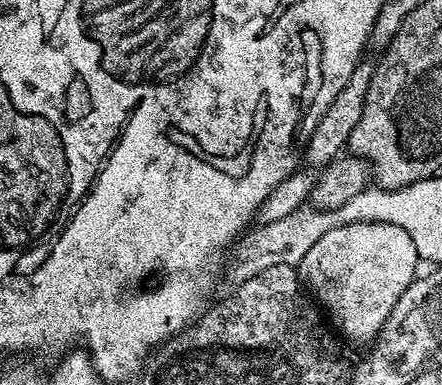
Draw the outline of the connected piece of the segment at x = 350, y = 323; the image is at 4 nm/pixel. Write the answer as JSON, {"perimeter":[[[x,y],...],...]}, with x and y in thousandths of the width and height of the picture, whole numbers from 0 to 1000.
{"perimeter":[[[803,577],[758,587],[733,605],[686,665],[672,691],[672,712],[756,847],[760,842],[792,878],[842,883],[855,870],[896,779],[941,722],[948,686],[943,647],[914,592],[871,577]]]}

